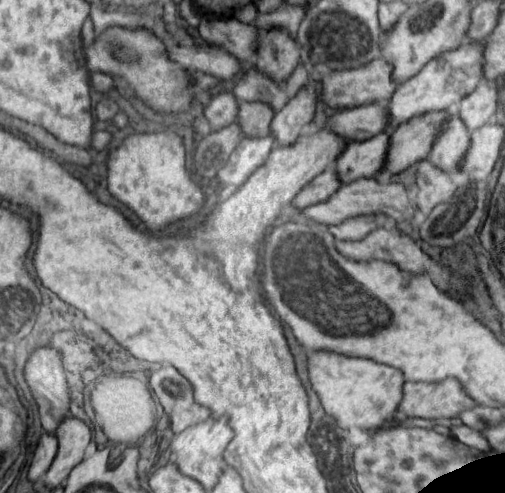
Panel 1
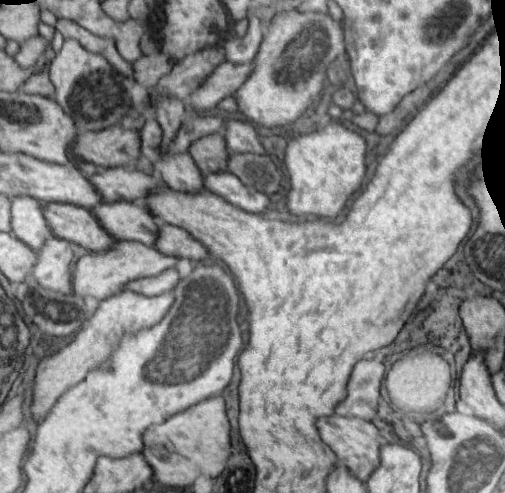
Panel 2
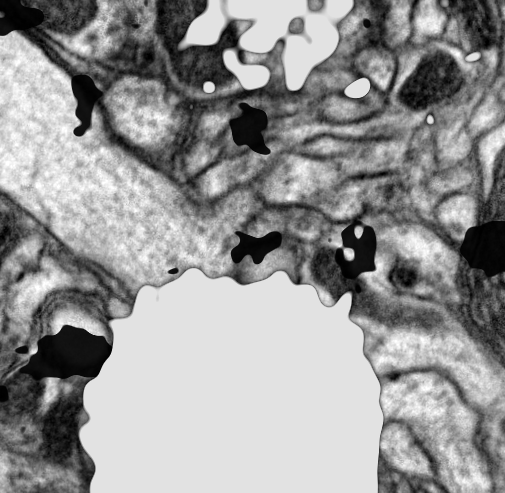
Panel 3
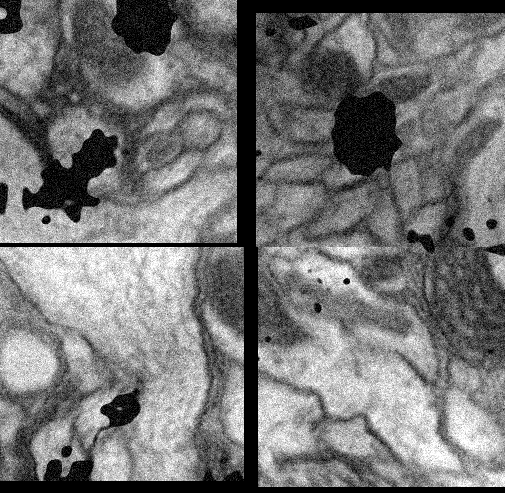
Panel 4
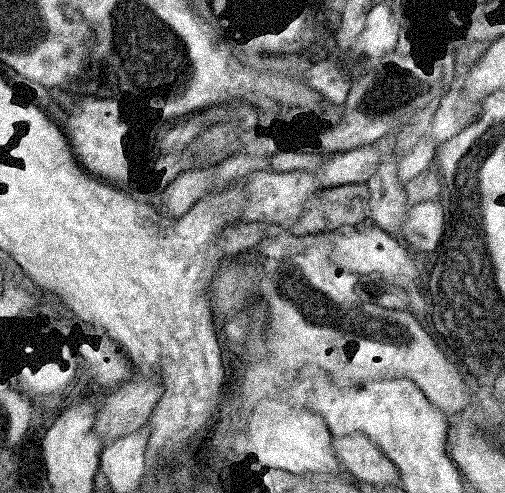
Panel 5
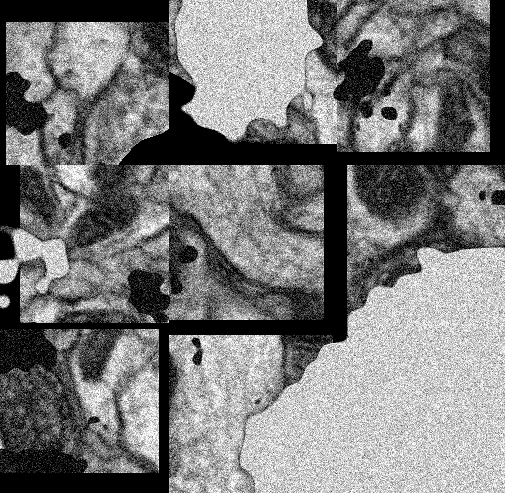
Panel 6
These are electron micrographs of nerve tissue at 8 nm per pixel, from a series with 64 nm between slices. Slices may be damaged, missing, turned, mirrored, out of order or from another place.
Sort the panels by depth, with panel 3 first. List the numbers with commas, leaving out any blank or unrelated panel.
3, 5, 6, 4, 2, 1

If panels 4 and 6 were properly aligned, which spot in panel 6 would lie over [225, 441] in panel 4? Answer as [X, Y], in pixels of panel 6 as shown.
[134, 28]

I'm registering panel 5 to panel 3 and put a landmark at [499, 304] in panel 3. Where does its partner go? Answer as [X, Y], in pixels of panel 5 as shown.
[464, 312]

